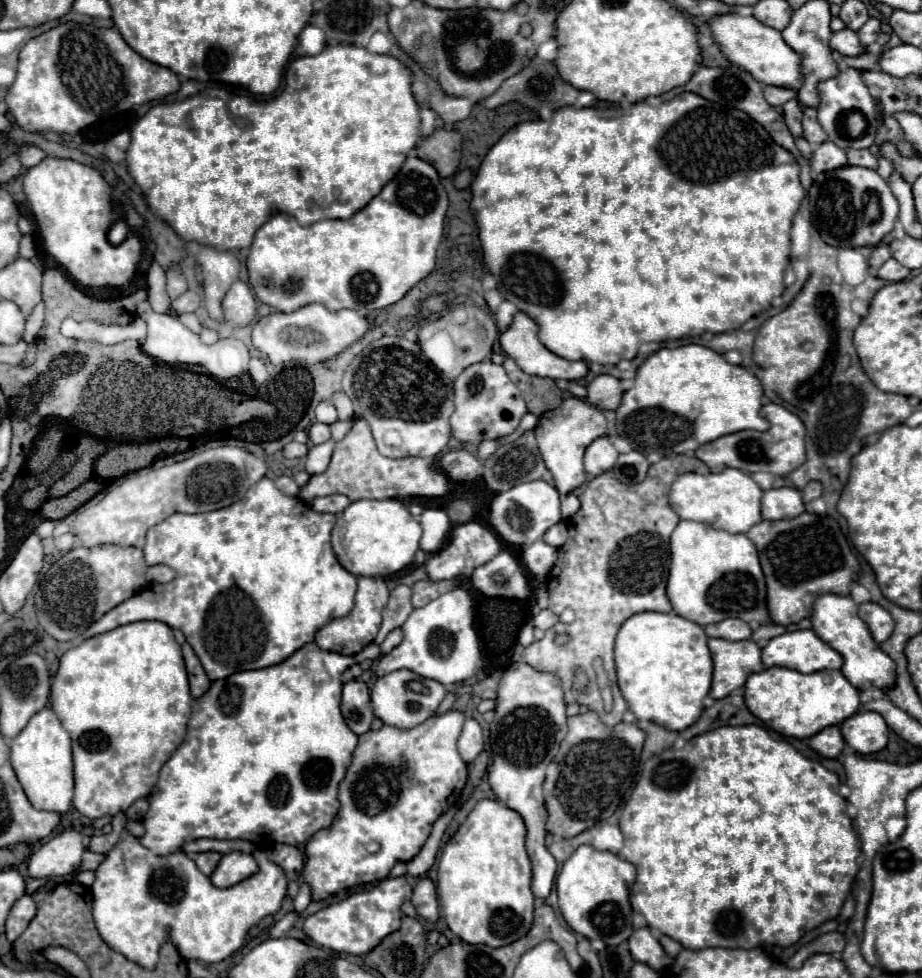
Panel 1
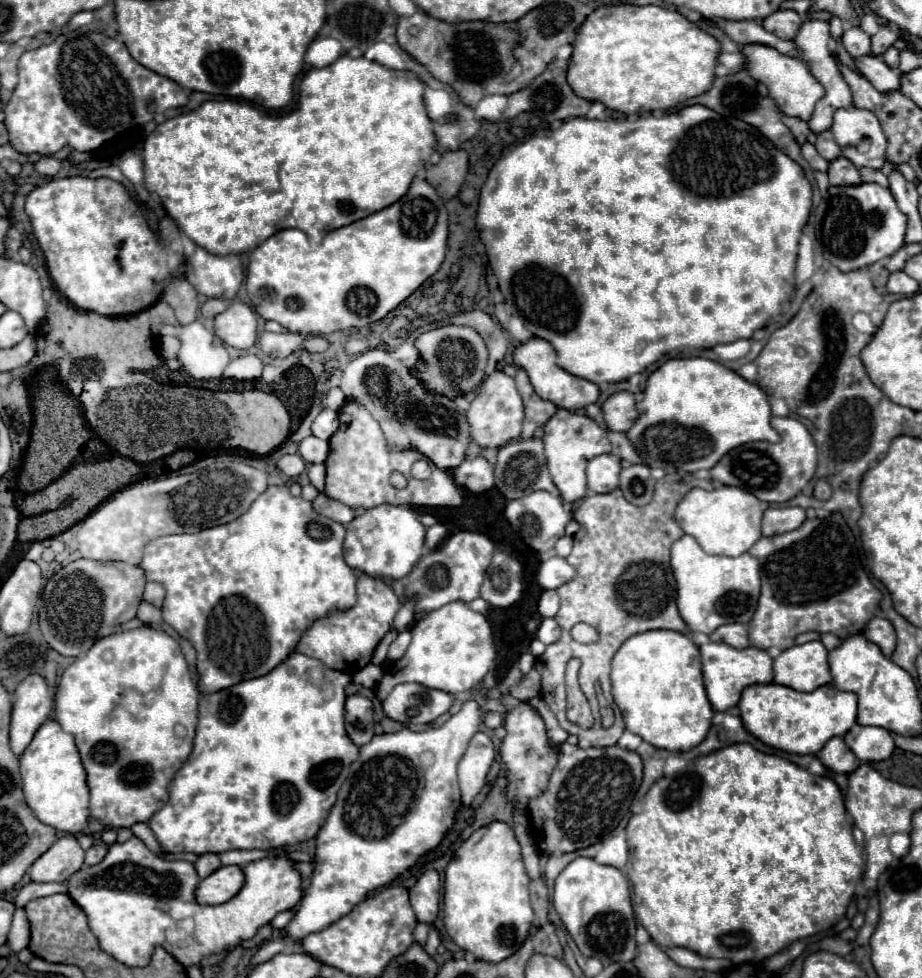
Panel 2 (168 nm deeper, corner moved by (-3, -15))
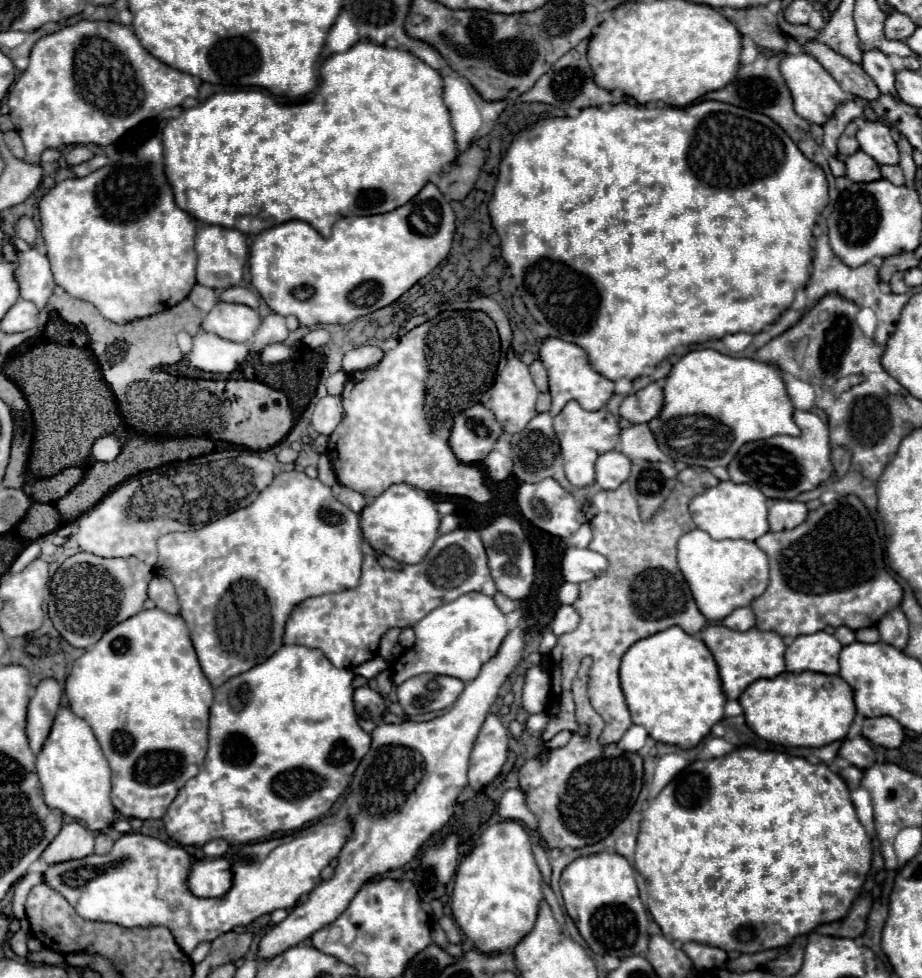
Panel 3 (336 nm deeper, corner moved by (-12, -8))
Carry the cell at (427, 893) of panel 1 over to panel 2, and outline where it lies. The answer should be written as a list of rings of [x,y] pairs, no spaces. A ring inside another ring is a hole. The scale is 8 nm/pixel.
[[[427,869],[417,879],[417,883],[409,889],[411,907],[421,923],[431,925],[433,919],[437,917],[439,897],[441,897],[439,889],[441,889],[441,879],[439,879],[439,873],[435,869]]]

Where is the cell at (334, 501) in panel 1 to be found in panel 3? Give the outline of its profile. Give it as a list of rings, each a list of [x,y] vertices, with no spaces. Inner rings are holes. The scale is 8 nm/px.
[[[334,484],[332,486],[332,494],[334,494],[336,500],[340,500],[344,506],[348,506],[356,514],[360,514],[362,508],[366,506],[366,498],[364,496],[360,496],[358,492],[354,492],[350,488],[344,488],[342,484]]]

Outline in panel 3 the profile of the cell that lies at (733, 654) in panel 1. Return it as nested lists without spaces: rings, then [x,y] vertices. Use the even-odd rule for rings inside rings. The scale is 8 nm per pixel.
[[[712,624],[702,630],[702,640],[710,648],[718,664],[722,688],[728,698],[736,700],[746,690],[746,686],[758,678],[774,678],[784,672],[786,646],[782,636],[776,632],[760,632],[758,628],[750,628],[748,632],[736,632],[720,624]]]

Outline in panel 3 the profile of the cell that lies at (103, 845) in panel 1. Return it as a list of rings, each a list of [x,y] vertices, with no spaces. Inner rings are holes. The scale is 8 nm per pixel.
[[[96,834],[96,848],[94,848],[94,852],[96,854],[108,854],[110,850],[112,850],[112,844],[114,844],[114,840],[108,836],[108,834]]]

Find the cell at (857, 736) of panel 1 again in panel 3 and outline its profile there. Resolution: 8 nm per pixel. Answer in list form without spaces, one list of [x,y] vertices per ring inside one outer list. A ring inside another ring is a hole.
[[[876,716],[864,718],[862,736],[870,740],[874,746],[882,748],[898,748],[904,738],[904,728],[892,716]]]

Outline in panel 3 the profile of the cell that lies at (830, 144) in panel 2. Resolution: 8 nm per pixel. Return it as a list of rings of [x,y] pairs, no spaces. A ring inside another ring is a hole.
[[[850,124],[848,134],[842,134],[838,140],[838,154],[840,156],[850,156],[858,150],[858,142],[856,142],[854,134],[856,134],[856,128],[854,128],[854,124]]]

